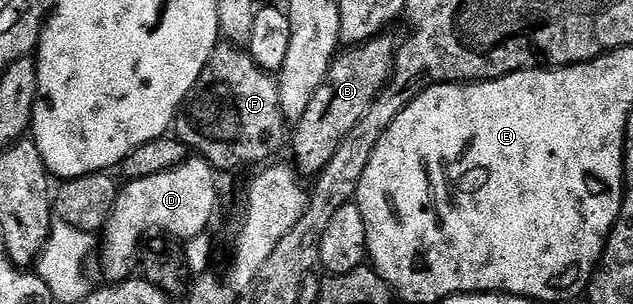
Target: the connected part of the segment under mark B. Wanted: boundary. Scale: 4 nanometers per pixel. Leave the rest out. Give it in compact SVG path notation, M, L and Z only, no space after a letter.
M387 37L370 38L367 42L360 42L357 46L336 53L331 59L325 80L317 92L313 92L313 100L309 100L305 116L294 123L289 138L289 146L291 142L291 150L295 153L293 165L300 175L317 176L325 164L333 160L333 152L341 148L341 140L345 140L345 136L357 128L361 116L365 116L367 109L375 103L375 97L390 82L391 72L395 68L397 42Z

